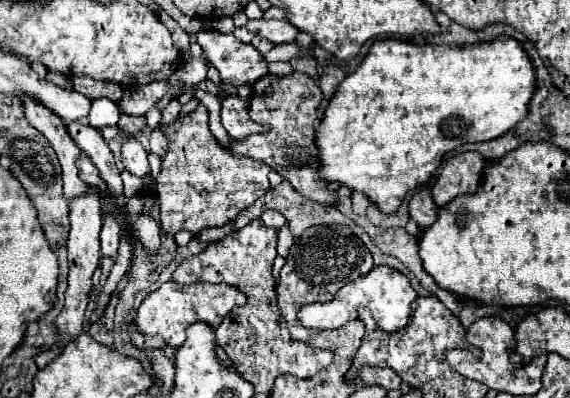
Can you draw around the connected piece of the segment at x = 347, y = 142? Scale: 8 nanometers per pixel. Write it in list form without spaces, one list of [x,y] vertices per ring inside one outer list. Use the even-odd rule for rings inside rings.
[[[507,34],[489,42],[467,46],[413,46],[407,40],[383,38],[373,42],[361,66],[335,90],[315,140],[319,144],[321,174],[351,190],[361,190],[385,214],[399,208],[405,194],[425,184],[449,150],[465,142],[487,142],[527,116],[527,106],[537,90],[537,72],[523,44]]]

